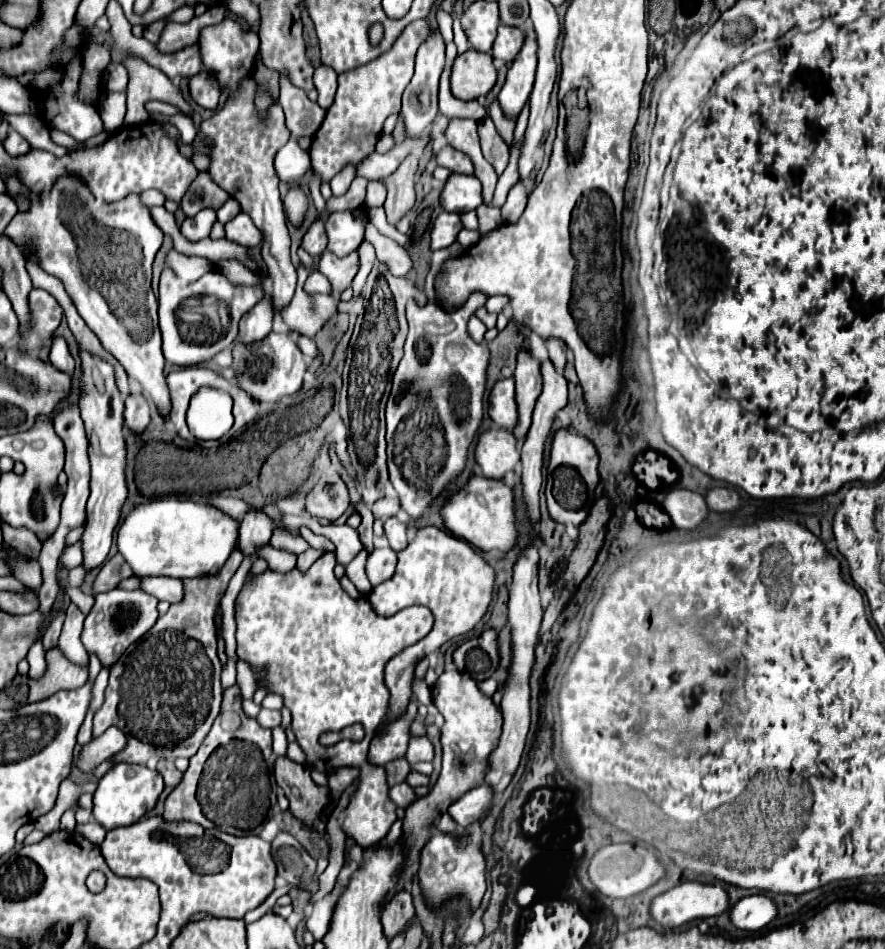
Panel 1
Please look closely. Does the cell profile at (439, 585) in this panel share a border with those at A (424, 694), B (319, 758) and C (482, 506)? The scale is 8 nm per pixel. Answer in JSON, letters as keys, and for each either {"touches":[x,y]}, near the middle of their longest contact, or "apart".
{"A":{"touches":[411,686]},"B":{"touches":[401,650]},"C":{"touches":[464,540]}}

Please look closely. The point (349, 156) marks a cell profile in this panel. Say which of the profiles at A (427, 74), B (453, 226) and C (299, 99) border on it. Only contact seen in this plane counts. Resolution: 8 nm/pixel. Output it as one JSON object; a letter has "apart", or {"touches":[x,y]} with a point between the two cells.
{"A":{"touches":[413,72]},"B":"apart","C":{"touches":[320,125]}}

